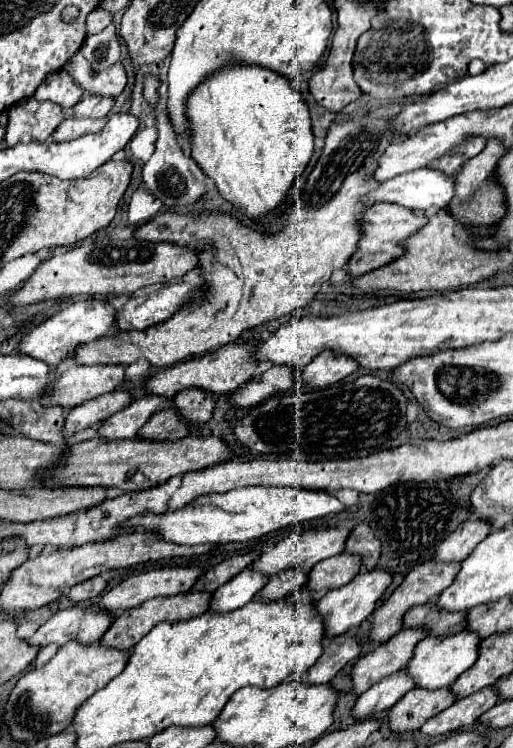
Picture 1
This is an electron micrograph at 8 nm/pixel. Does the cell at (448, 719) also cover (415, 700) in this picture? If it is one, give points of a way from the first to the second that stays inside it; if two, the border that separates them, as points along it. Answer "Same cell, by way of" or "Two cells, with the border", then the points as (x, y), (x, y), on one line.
Two cells, with the border (420, 729), (429, 718), (436, 716), (439, 712), (443, 712), (443, 710), (452, 706), (455, 700), (458, 699)

